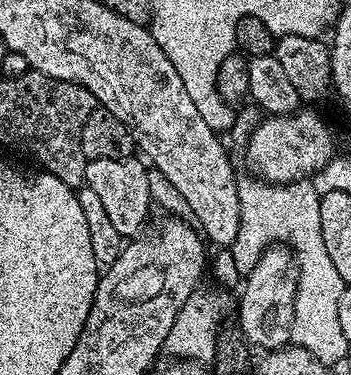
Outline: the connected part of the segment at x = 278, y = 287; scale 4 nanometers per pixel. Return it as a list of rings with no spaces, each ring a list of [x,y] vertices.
[[[284,245],[268,247],[259,257],[255,269],[244,276],[245,288],[241,291],[241,304],[237,307],[235,322],[250,348],[261,347],[262,352],[278,351],[290,342],[298,281],[297,256]]]

